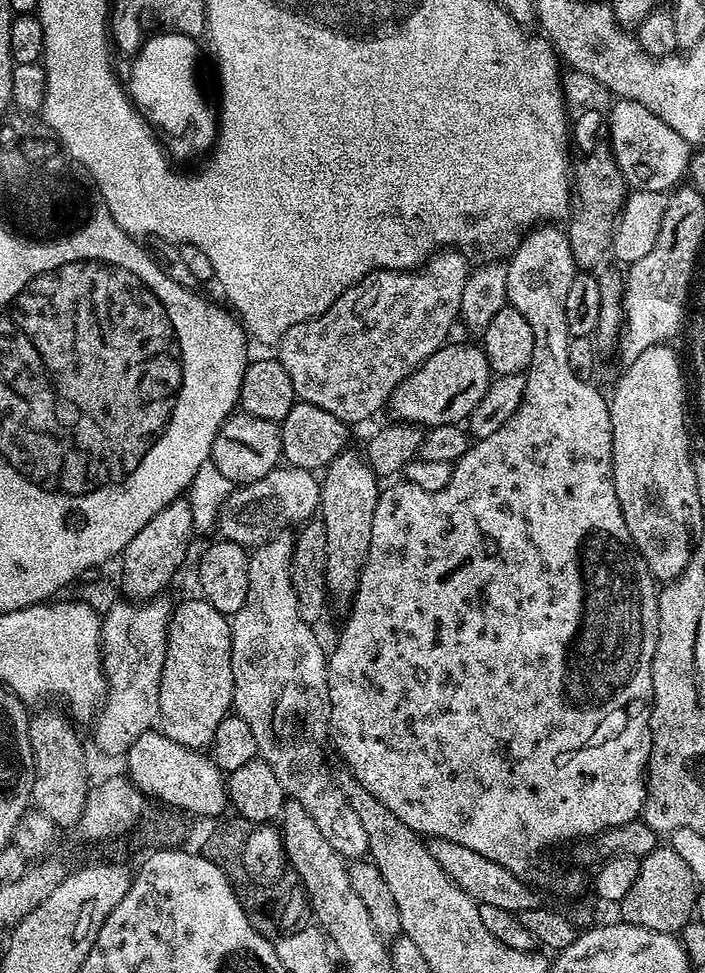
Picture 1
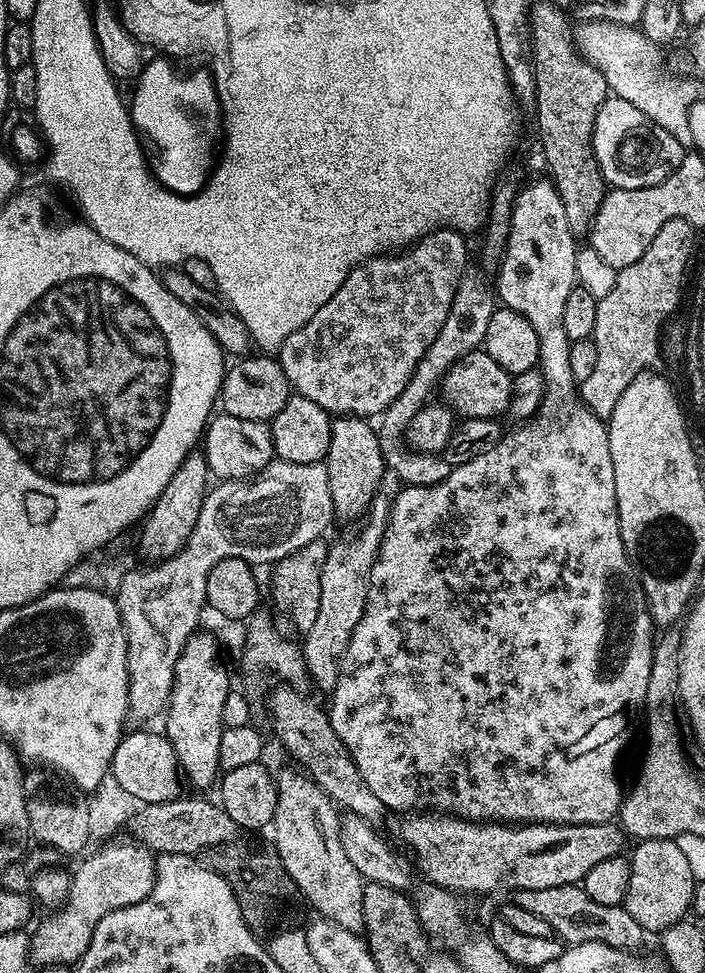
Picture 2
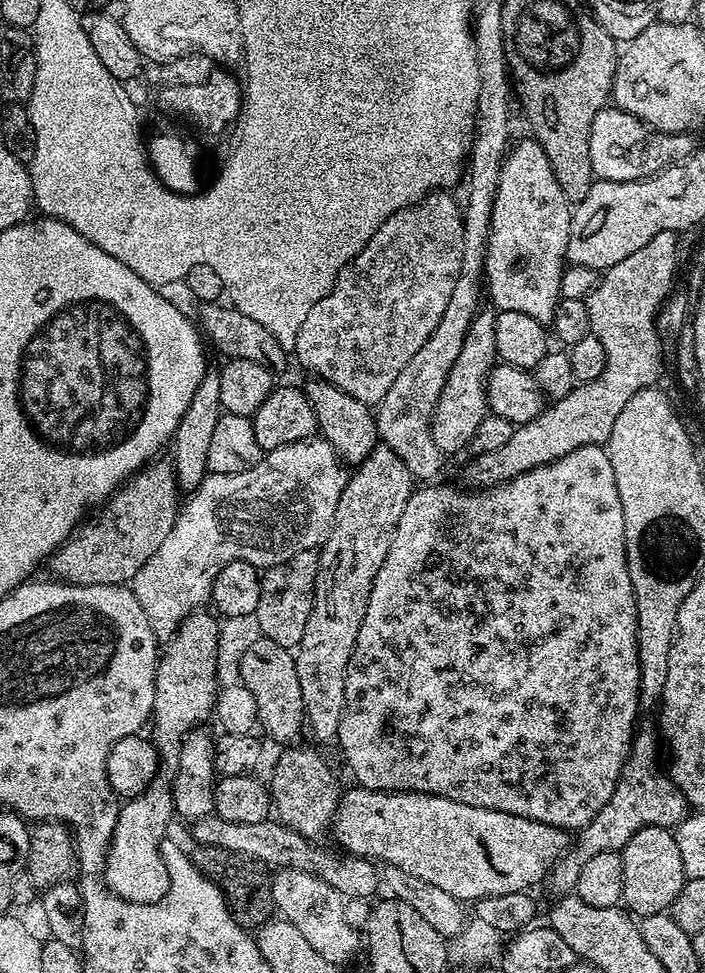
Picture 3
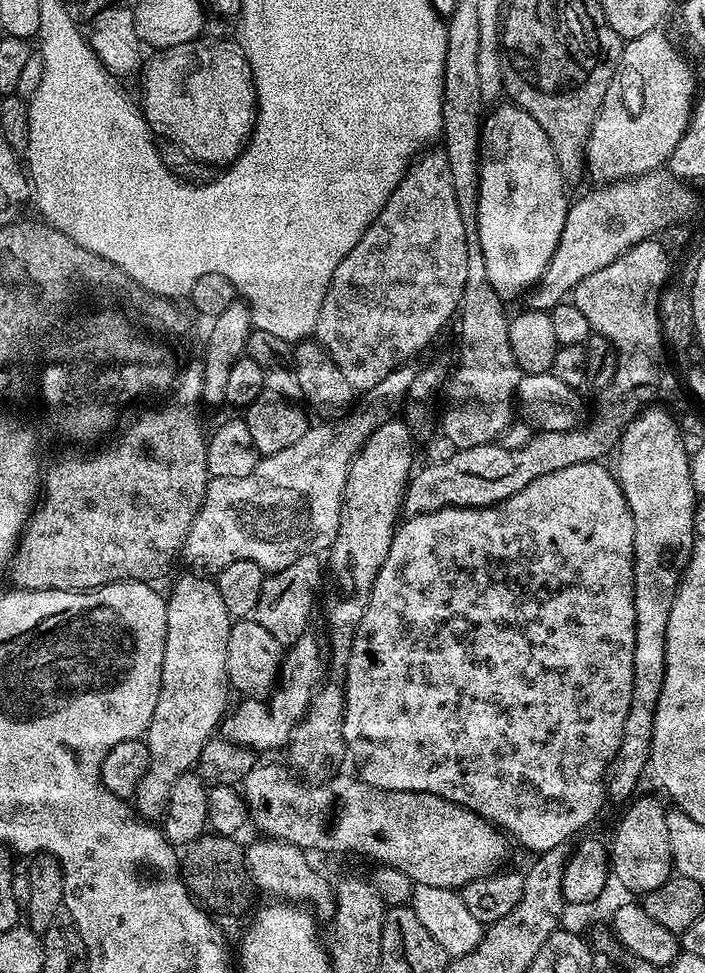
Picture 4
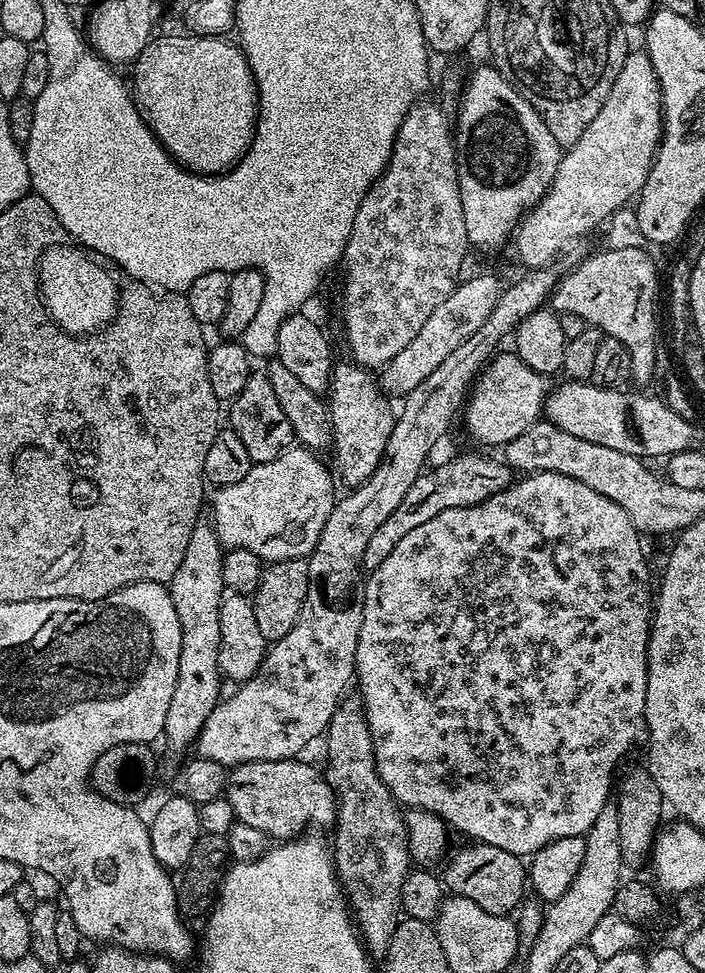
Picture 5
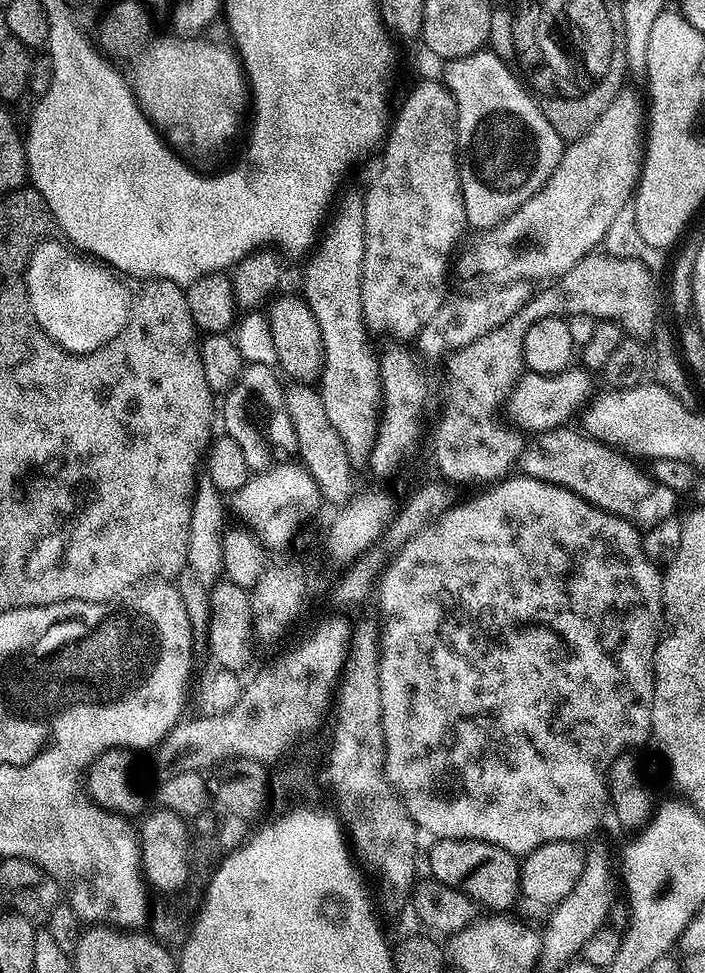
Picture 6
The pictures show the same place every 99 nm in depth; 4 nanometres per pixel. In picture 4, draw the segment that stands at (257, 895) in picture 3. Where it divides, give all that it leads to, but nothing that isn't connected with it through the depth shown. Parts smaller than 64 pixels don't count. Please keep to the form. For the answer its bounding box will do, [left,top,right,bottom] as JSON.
[180,834,254,917]

